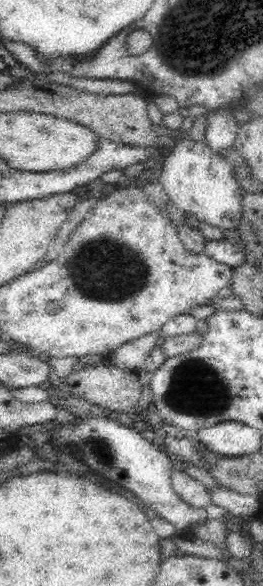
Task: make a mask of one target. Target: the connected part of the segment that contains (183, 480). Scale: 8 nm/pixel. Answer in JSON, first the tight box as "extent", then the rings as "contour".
{"extent":[170,470,210,510],"contour":[[[173,470],[170,475],[170,485],[178,498],[198,510],[205,510],[210,504],[210,492],[198,480],[194,480],[182,470]]]}

